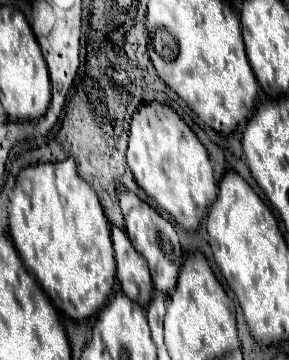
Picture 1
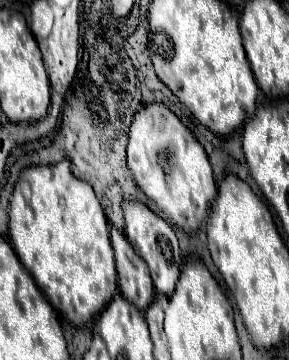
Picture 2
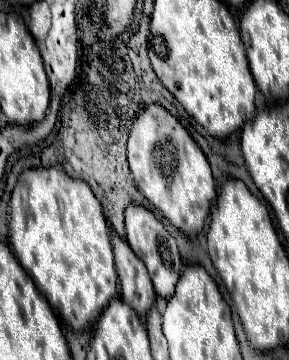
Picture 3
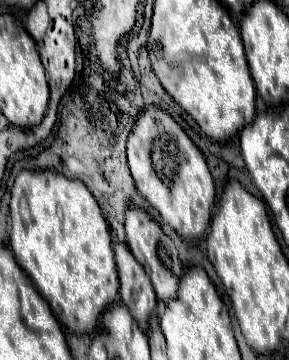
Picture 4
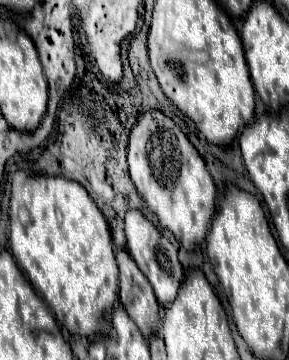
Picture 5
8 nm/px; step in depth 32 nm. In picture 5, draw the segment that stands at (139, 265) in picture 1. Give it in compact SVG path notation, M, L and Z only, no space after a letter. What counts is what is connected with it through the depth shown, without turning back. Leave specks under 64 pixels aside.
M116 246L116 262L120 268L120 302L132 316L140 332L148 338L152 332L160 330L158 300L148 280L144 280L142 270L136 266L134 258L126 248Z

